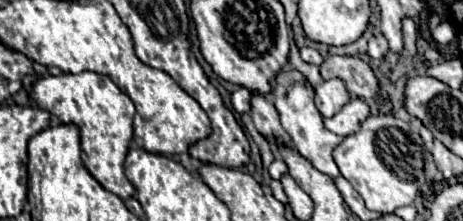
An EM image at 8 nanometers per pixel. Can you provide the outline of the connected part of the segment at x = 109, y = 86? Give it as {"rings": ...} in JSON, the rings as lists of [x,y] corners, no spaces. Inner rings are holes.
{"rings":[[[82,72],[40,78],[34,84],[30,96],[40,108],[54,114],[62,124],[74,122],[80,126],[84,166],[106,190],[118,194],[122,200],[134,196],[136,190],[124,174],[124,158],[132,144],[132,118],[136,110],[132,100],[108,76],[96,72]]]}

